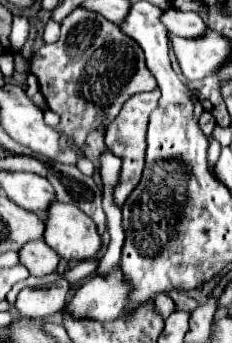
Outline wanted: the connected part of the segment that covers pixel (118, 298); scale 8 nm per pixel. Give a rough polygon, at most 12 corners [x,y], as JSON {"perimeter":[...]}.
{"perimeter":[[120,268],[96,274],[60,314],[112,322],[130,288]]}

